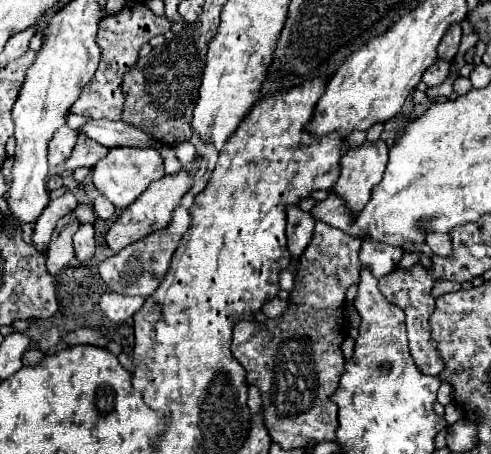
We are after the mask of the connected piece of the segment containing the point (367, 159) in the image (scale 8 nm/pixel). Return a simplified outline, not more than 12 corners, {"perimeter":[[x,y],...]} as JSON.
{"perimeter":[[384,140],[350,146],[334,192],[352,212],[370,200],[388,162]]}

